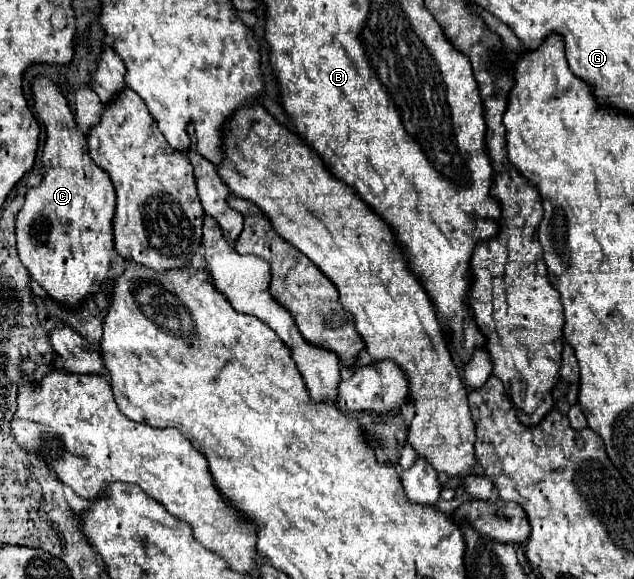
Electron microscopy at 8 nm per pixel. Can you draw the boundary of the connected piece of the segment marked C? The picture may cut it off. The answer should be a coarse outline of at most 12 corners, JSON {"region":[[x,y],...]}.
{"region":[[50,78],[32,82],[46,172],[16,218],[52,300],[108,278],[114,186]]}

